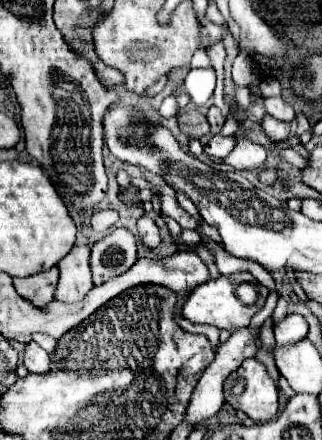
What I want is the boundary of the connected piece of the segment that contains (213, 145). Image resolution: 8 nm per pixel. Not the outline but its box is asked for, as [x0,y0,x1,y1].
[205,134,235,158]

